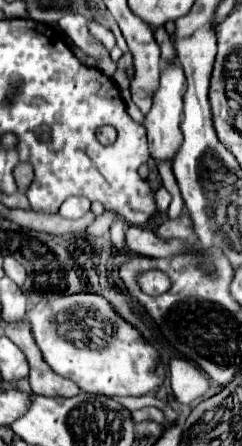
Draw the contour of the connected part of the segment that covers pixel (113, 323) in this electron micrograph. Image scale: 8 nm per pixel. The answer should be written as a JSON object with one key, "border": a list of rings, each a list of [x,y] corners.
{"border":[[[78,294],[78,296],[58,298],[54,302],[40,302],[28,312],[28,322],[34,342],[42,352],[42,358],[56,374],[74,380],[80,392],[140,396],[154,392],[164,380],[164,368],[158,364],[156,350],[150,344],[146,344],[142,336],[128,322],[124,322],[100,296]]]}

